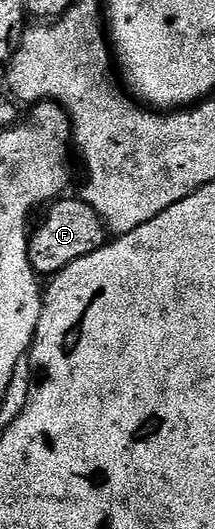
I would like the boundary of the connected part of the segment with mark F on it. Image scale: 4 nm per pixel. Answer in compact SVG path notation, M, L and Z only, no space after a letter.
M61 196L47 206L48 214L40 221L40 226L31 230L28 239L28 258L32 264L32 270L38 275L55 275L60 270L90 255L108 244L110 234L104 228L104 220L79 196Z

